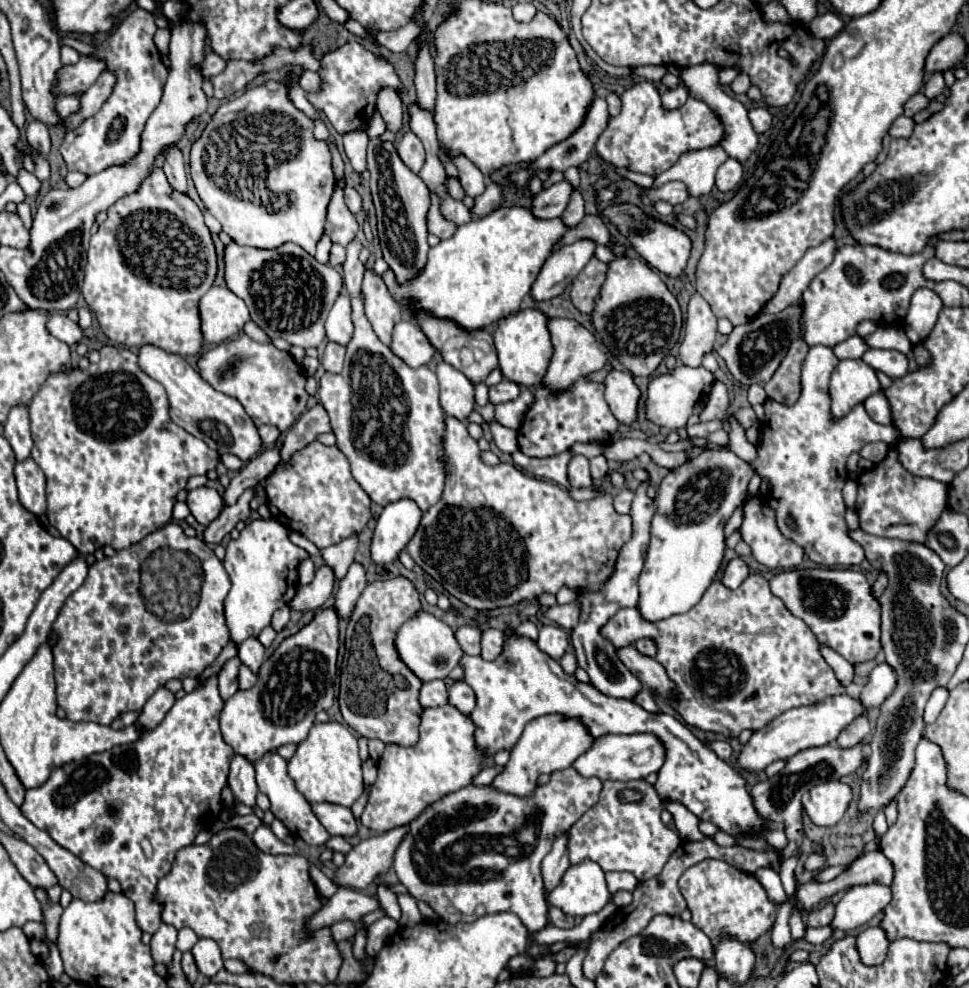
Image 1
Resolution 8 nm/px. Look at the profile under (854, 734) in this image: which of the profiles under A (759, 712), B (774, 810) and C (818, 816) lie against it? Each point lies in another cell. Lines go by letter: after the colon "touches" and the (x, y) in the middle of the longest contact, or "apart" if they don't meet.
A: apart
B: touches (850, 747)
C: apart

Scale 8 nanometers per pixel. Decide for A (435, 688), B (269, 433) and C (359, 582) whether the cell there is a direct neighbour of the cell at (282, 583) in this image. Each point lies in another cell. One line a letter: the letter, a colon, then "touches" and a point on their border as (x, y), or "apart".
A: apart
B: apart
C: apart

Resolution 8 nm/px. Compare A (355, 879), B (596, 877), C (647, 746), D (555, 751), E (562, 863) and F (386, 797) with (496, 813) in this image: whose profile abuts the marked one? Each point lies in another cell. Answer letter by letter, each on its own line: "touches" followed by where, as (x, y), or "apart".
A: touches (398, 846)
B: touches (546, 899)
C: touches (586, 776)
D: touches (513, 794)
E: touches (544, 857)
F: touches (435, 800)

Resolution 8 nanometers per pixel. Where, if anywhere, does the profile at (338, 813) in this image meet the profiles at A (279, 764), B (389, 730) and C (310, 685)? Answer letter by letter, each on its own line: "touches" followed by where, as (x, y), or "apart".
A: touches (319, 820)
B: apart
C: apart

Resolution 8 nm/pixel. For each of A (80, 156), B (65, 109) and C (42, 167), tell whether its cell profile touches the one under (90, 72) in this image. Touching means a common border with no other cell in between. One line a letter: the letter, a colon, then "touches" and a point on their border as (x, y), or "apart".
A: touches (100, 58)
B: touches (68, 94)
C: apart

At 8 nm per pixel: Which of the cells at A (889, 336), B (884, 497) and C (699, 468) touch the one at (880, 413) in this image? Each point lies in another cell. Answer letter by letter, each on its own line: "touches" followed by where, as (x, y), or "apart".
A: apart
B: apart
C: apart

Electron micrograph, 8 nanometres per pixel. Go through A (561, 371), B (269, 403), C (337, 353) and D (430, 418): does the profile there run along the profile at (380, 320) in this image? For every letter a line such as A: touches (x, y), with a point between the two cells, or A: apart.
A: apart
B: apart
C: apart
D: touches (372, 327)

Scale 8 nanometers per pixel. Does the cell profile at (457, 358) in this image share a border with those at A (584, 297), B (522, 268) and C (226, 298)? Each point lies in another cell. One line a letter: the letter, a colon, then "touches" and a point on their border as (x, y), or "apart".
A: apart
B: touches (447, 319)
C: apart

